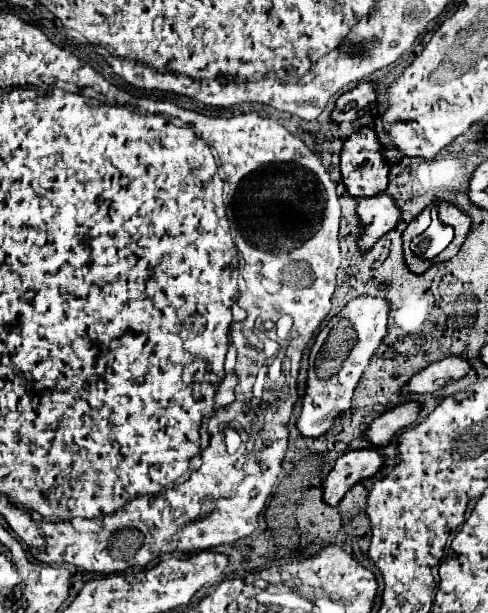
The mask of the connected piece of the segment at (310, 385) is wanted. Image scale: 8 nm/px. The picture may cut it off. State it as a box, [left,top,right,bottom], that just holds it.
[297,298,389,436]

